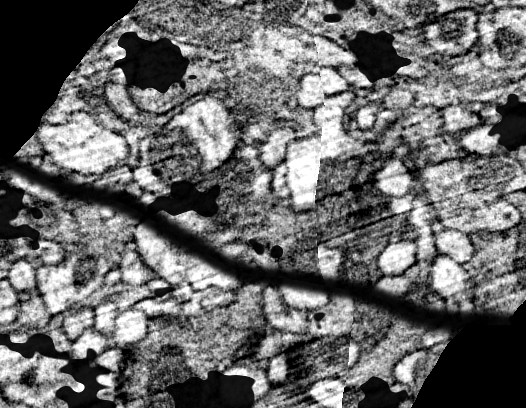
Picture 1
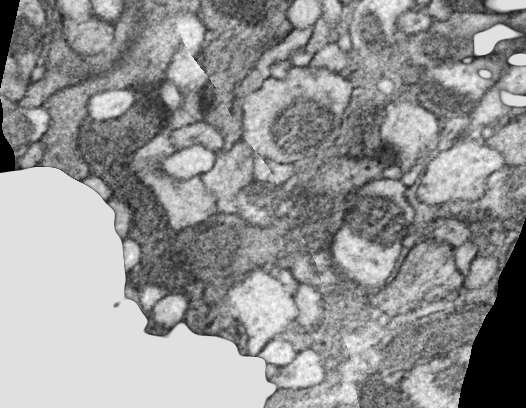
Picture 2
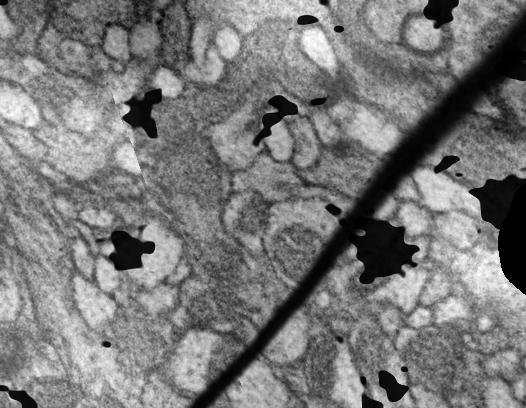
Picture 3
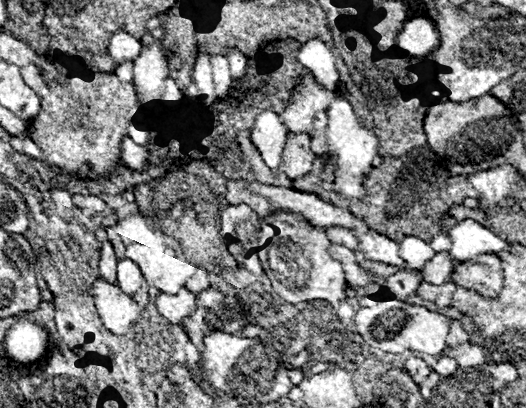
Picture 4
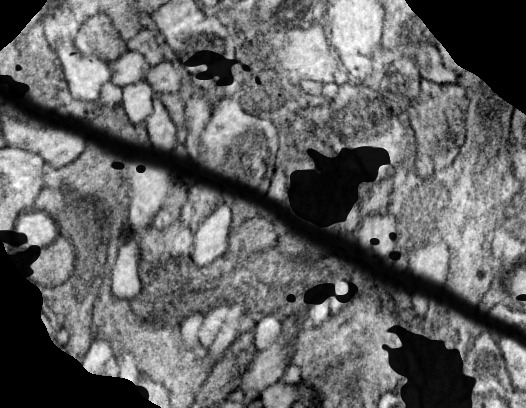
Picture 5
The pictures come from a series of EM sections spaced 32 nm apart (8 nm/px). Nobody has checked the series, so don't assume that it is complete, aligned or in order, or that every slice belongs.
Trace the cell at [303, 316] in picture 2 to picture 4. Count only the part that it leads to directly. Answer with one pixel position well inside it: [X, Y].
[174, 309]

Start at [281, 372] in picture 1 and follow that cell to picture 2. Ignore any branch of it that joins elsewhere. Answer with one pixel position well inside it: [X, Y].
[173, 98]

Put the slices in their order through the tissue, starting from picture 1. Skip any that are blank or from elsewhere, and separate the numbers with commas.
1, 2, 3, 5, 4

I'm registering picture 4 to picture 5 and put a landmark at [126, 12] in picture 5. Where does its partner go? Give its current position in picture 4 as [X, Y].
[474, 308]

